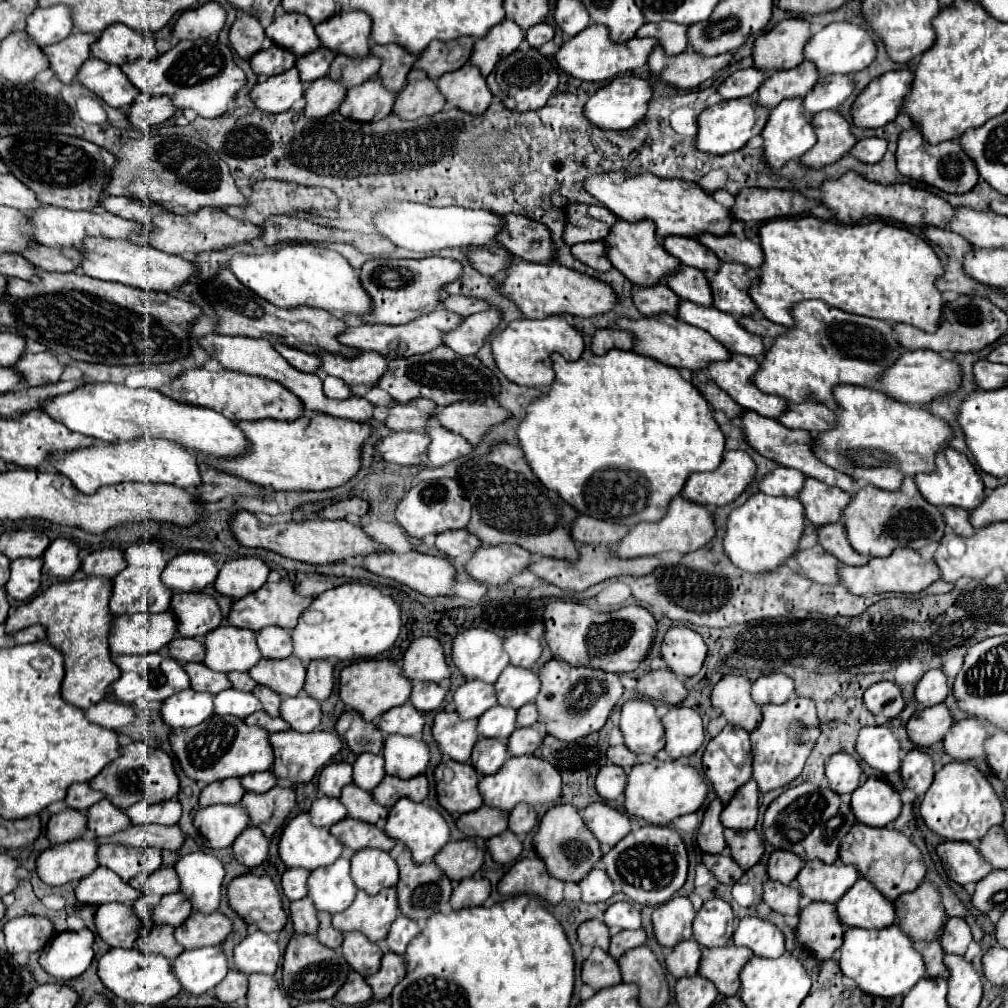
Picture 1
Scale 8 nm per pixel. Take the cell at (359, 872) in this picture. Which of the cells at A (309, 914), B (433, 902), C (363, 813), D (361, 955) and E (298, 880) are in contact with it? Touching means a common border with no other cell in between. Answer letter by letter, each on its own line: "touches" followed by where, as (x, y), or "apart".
A: apart
B: touches (398, 873)
C: apart
D: apart
E: apart

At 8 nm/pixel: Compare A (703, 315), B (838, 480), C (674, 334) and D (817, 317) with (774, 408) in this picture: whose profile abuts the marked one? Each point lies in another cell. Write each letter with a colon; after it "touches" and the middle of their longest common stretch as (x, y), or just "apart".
A: touches (745, 355)
B: touches (761, 414)
C: touches (718, 361)
D: touches (760, 389)

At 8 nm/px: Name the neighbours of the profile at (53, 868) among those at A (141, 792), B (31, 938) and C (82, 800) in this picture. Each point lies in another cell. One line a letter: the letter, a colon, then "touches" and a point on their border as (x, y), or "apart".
A: apart
B: apart
C: apart

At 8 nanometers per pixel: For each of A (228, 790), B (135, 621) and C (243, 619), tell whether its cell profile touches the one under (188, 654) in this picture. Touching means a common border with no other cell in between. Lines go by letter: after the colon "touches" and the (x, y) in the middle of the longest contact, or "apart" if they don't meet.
A: apart
B: touches (170, 641)
C: apart

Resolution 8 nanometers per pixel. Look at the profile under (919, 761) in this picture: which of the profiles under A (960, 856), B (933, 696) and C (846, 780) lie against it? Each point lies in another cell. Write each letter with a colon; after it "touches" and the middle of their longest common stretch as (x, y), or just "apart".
A: apart
B: apart
C: apart

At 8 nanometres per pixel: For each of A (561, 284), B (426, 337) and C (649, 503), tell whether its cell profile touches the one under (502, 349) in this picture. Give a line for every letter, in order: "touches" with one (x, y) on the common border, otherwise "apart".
A: touches (544, 317)
B: apart
C: touches (552, 365)

